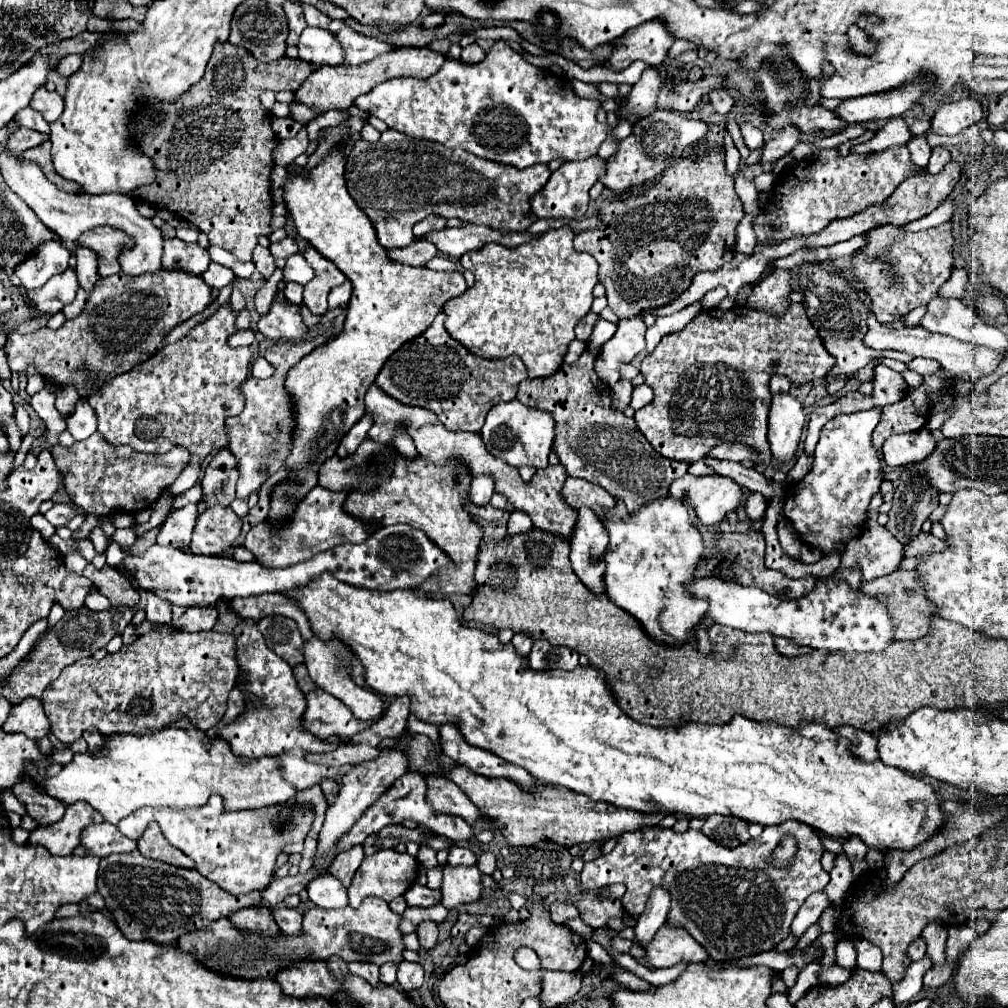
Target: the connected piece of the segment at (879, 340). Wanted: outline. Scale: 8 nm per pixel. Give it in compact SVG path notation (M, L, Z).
M869 311L869 333L865 337L865 343L869 347L873 347L875 351L887 351L887 349L895 349L895 351L905 351L905 353L911 353L915 357L927 357L927 359L935 359L949 375L957 375L957 377L963 377L971 371L977 371L981 373L981 377L987 377L991 375L999 363L1003 361L1003 355L999 355L997 351L989 349L989 347L983 347L983 345L975 345L975 343L967 343L967 341L959 341L959 339L953 339L953 337L947 337L947 335L939 335L939 333L931 333L931 331L925 331L923 327L905 327L905 329L893 329L893 327L887 327L887 325L881 325L875 315Z

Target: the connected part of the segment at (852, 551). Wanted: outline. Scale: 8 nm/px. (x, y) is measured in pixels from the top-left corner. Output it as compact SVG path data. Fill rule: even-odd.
M879 492L872 498L868 510L871 513L871 518L868 522L867 529L863 531L861 539L853 539L847 544L846 550L842 554L840 567L855 568L860 567L863 581L873 581L877 577L889 575L895 569L899 569L901 561L903 561L903 545L885 529L877 523L877 516L879 514L878 508L883 504L883 496Z

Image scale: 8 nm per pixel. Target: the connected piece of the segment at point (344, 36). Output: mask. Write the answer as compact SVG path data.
M343 27L343 29L337 33L337 39L339 39L341 47L345 49L345 55L347 55L347 63L349 63L349 65L367 63L367 61L375 59L377 55L381 55L383 51L395 49L393 45L383 43L383 41L379 41L379 39L371 39L371 37L359 35L359 33L351 31L349 27Z

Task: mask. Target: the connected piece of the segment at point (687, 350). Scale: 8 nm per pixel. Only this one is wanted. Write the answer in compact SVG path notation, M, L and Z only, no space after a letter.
M795 303L785 315L765 315L763 311L753 311L749 307L733 309L709 309L701 311L691 323L681 331L665 335L655 351L641 361L641 375L645 383L653 389L655 397L649 405L635 413L635 421L645 439L653 445L657 453L675 461L699 461L717 443L743 443L761 451L761 459L753 461L753 469L763 473L771 465L771 451L767 443L767 413L771 407L769 381L773 375L785 375L793 385L813 383L823 379L835 359L825 351L815 327L805 315L805 307Z

